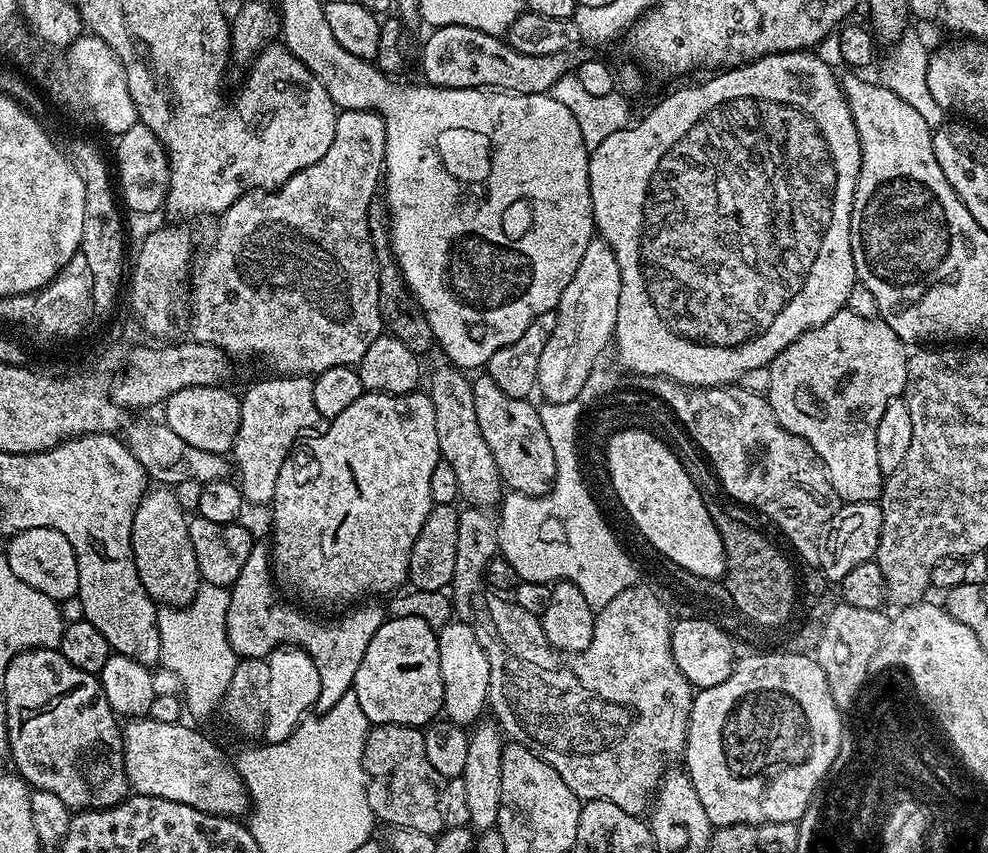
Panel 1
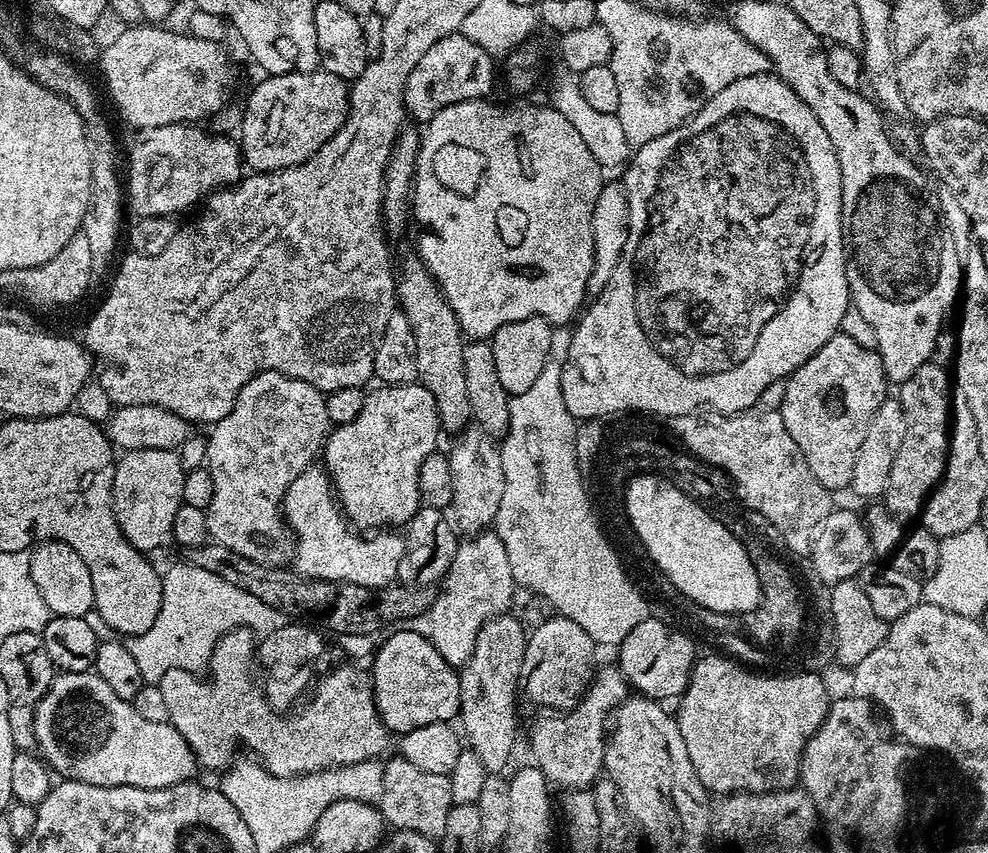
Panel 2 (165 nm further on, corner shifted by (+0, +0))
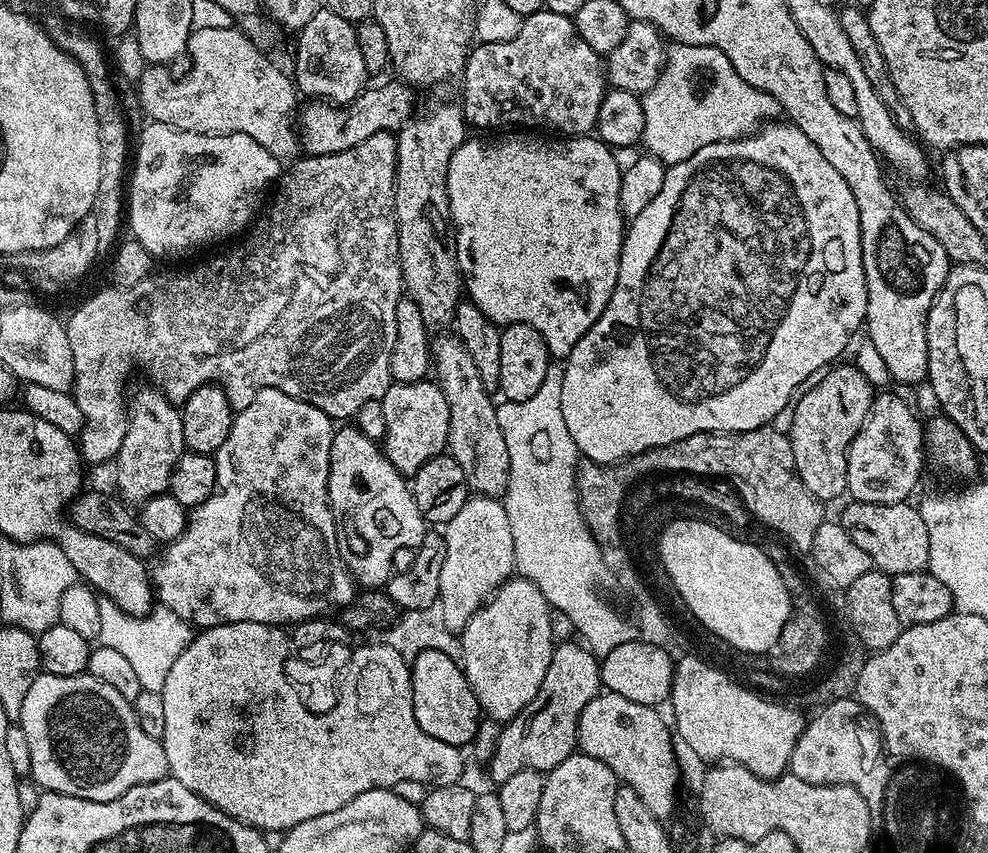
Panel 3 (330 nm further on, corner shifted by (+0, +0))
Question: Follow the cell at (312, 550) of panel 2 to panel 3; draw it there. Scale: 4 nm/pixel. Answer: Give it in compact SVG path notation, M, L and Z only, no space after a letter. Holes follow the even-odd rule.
M340 426L333 431L330 446L330 474L328 475L328 504L336 519L336 537L344 565L352 573L353 581L368 590L376 590L392 576L392 559L403 548L419 548L426 531L424 515L414 502L409 481L384 455L384 449L371 440L357 426Z

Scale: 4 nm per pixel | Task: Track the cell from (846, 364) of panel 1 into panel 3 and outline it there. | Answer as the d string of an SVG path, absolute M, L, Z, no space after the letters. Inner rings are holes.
M837 363L818 386L810 390L794 410L794 422L787 437L792 441L796 473L820 501L829 502L848 490L848 448L870 410L874 387L851 363Z

